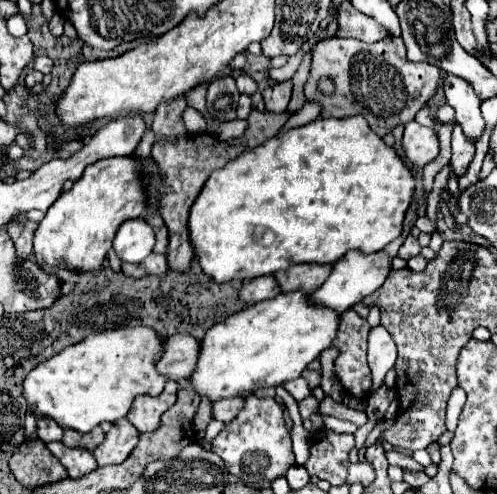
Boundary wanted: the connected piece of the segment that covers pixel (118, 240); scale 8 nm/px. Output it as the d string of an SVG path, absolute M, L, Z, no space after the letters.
M128 219L114 237L114 251L124 263L144 261L154 247L154 231L144 219Z

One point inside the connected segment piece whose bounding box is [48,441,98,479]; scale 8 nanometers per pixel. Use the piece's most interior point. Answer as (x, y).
(78, 462)

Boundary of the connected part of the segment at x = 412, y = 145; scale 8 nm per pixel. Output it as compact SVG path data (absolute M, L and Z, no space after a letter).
M410 121L404 129L402 147L410 163L424 167L438 155L438 137L432 127L422 127L416 121Z

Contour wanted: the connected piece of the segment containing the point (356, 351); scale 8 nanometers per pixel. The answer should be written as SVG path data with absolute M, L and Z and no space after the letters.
M348 309L340 315L338 335L332 341L332 347L338 349L334 361L334 373L340 379L342 387L362 399L372 391L372 375L366 361L366 339L370 325L354 309Z

